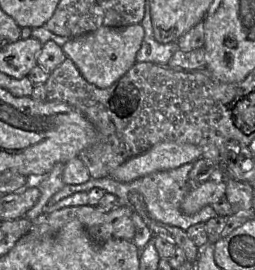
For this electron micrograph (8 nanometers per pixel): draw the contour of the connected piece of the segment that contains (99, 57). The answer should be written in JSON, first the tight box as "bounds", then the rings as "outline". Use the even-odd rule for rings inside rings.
{"bounds":[62,23,145,89],"outline":[[[140,23],[115,28],[102,26],[93,32],[76,38],[70,38],[70,40],[68,40],[68,42],[62,46],[62,50],[64,51],[65,55],[74,62],[80,74],[86,81],[98,88],[106,89],[119,80],[137,62],[136,54],[141,48],[144,35],[145,31]]]}

